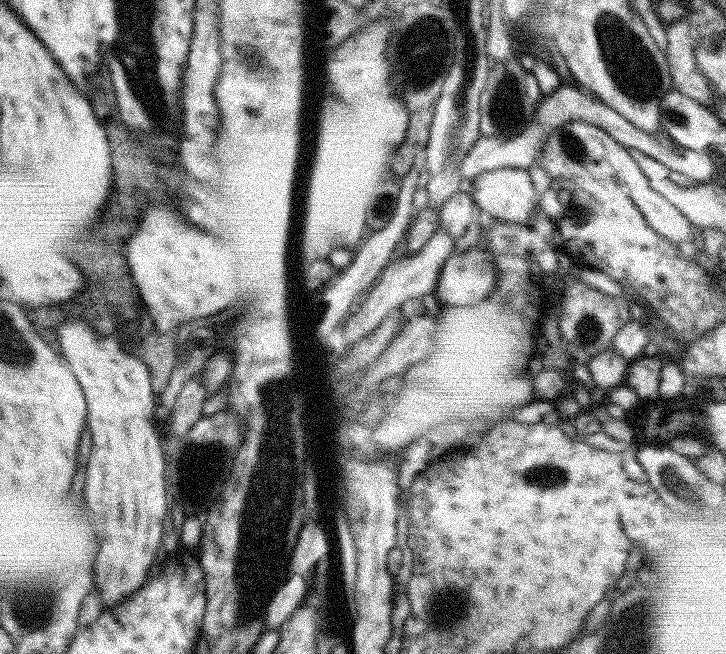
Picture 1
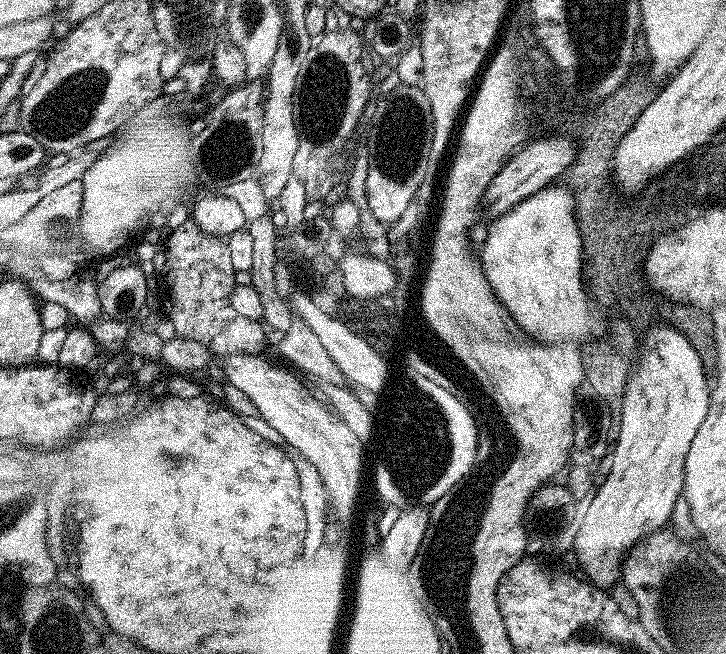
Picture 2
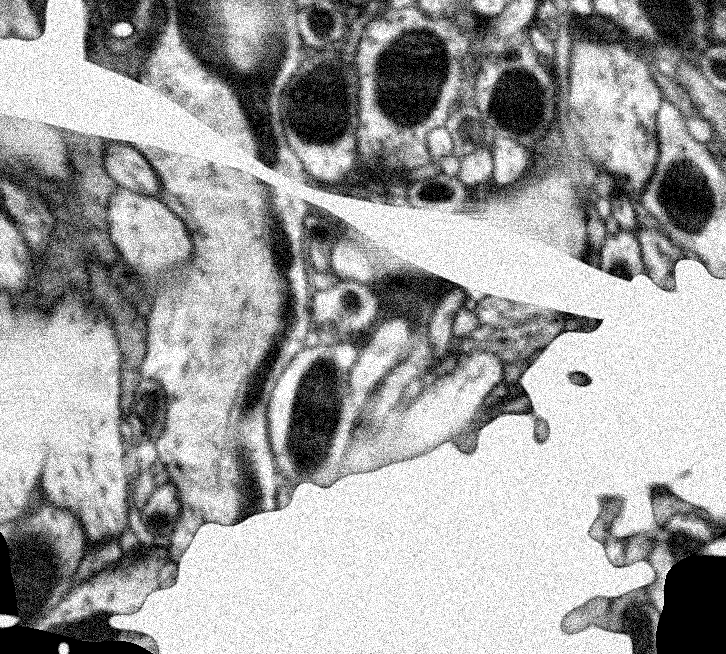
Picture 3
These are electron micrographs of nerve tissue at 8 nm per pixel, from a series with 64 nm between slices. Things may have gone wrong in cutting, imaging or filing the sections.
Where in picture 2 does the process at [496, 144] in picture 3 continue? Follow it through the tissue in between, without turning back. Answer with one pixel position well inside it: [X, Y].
[219, 216]

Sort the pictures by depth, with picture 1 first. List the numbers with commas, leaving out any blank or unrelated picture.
1, 2, 3

